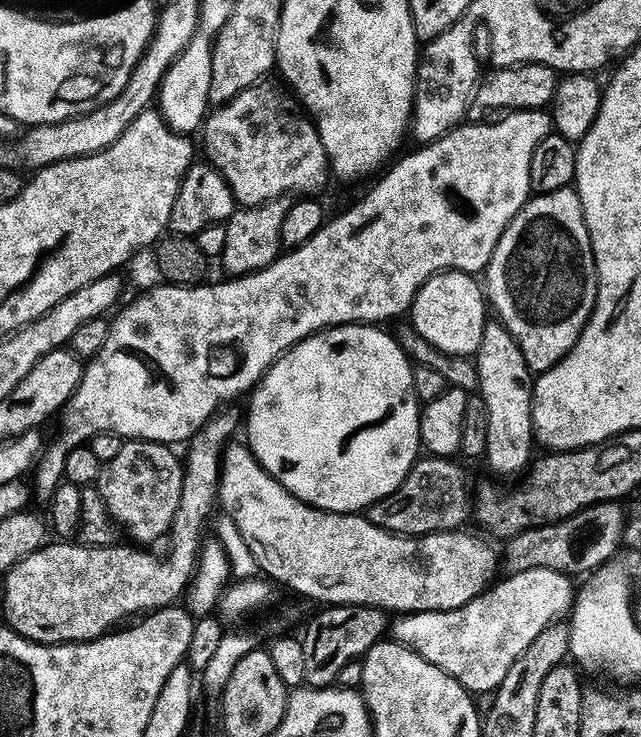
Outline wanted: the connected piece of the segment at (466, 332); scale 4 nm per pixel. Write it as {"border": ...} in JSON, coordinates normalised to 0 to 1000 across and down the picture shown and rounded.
{"border":[[[702,369],[679,374],[654,395],[643,412],[640,437],[649,450],[658,455],[683,475],[704,483],[741,484],[750,472],[761,438],[761,411],[754,389],[735,370]]]}

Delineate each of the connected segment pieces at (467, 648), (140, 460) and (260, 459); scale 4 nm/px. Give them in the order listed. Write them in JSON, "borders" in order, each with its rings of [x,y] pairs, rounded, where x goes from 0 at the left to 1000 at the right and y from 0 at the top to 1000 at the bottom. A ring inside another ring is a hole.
{"borders":[[[[855,772],[821,773],[819,777],[794,780],[772,795],[763,796],[746,811],[727,822],[700,830],[638,830],[624,833],[610,843],[608,863],[613,870],[665,893],[671,904],[683,904],[702,920],[708,920],[729,939],[772,940],[789,925],[789,917],[805,898],[839,871],[839,866],[853,852],[863,851],[880,834],[894,829],[902,805],[894,783]]],[[[232,597],[189,601],[181,620],[156,636],[153,661],[168,688],[168,700],[200,720],[201,734],[218,741],[243,741],[268,720],[268,710],[281,696],[287,664],[289,626],[275,620],[276,609]]],[[[532,440],[527,445],[515,445],[504,450],[495,450],[493,455],[470,461],[468,465],[459,468],[459,471],[445,478],[424,499],[412,510],[412,514],[406,517],[402,525],[392,533],[390,544],[393,543],[393,555],[388,556],[387,564],[384,559],[384,586],[387,581],[387,597],[388,604],[396,605],[399,616],[399,626],[418,639],[418,642],[432,651],[437,658],[448,665],[452,670],[459,670],[473,684],[482,684],[487,689],[499,689],[505,695],[529,695],[532,697],[562,697],[569,692],[580,688],[582,684],[588,684],[593,678],[604,678],[605,674],[613,673],[619,665],[627,659],[627,654],[633,654],[633,649],[643,642],[643,634],[649,631],[652,623],[652,554],[649,559],[649,510],[643,505],[637,505],[637,501],[644,499],[644,490],[638,488],[637,482],[630,478],[630,474],[624,471],[624,463],[616,455],[604,456],[599,448],[594,448],[587,442],[576,442],[573,440]]]]}

